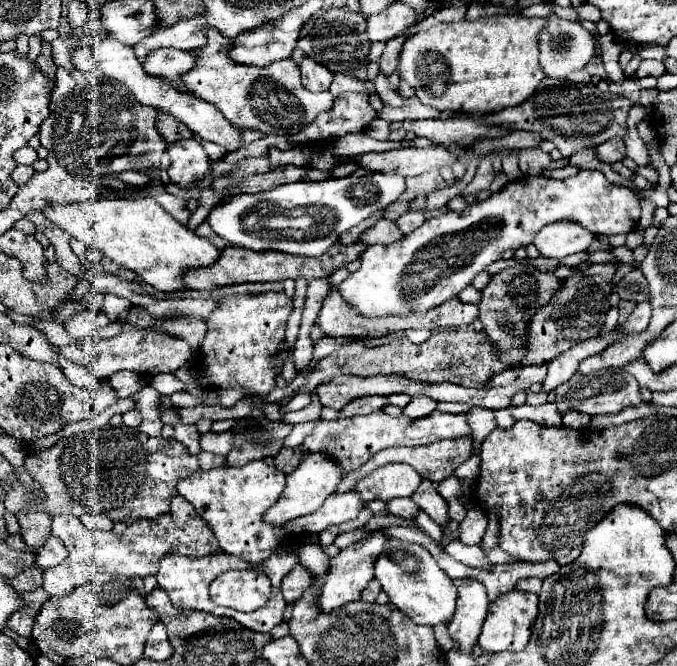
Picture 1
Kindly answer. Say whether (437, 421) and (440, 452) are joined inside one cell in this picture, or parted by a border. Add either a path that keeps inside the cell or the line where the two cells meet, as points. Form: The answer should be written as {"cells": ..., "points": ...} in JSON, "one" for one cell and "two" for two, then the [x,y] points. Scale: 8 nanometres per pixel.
{"cells":"two","points":[[362,467],[366,462],[373,459],[378,452],[386,448],[427,446],[440,442],[440,440],[472,437]]}

